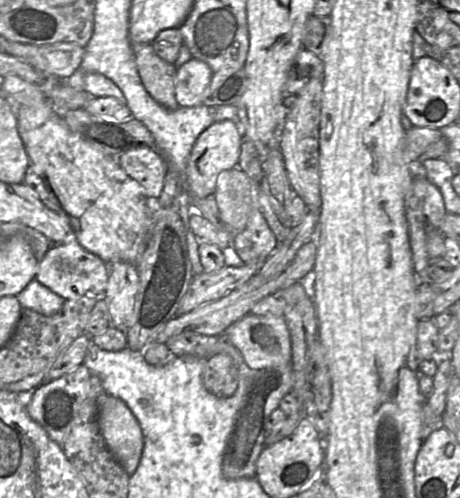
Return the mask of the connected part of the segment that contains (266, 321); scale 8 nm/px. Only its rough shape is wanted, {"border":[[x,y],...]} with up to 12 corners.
{"border":[[250,313],[224,333],[252,370],[292,362],[284,316]]}

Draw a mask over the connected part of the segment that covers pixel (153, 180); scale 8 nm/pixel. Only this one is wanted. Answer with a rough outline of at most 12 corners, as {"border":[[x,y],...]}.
{"border":[[137,148],[117,161],[143,188],[157,198],[168,163],[155,148]]}

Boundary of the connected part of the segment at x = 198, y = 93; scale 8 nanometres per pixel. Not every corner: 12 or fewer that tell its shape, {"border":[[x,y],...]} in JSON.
{"border":[[191,59],[176,70],[178,107],[202,104],[213,72]]}

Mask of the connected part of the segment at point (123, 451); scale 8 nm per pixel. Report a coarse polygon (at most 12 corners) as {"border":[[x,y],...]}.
{"border":[[106,392],[98,418],[109,450],[131,476],[144,447],[138,420]]}

